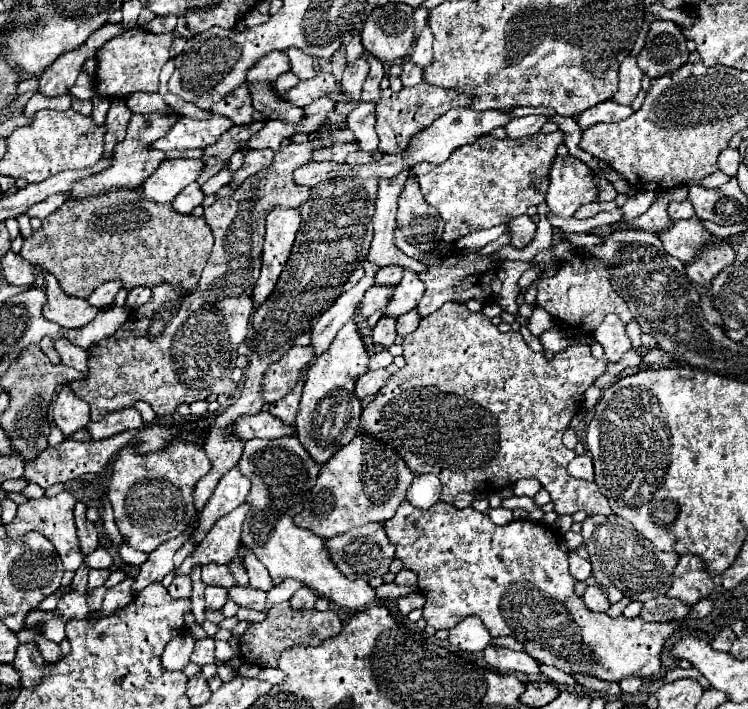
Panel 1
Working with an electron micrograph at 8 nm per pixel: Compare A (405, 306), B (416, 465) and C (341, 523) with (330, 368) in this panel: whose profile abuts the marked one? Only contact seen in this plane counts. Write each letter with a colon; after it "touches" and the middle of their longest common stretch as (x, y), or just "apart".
A: apart
B: touches (359, 420)
C: touches (339, 450)

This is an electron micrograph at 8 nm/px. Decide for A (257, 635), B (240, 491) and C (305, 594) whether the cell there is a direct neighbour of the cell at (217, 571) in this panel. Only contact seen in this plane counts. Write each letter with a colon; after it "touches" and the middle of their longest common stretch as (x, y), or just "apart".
A: apart
B: apart
C: apart

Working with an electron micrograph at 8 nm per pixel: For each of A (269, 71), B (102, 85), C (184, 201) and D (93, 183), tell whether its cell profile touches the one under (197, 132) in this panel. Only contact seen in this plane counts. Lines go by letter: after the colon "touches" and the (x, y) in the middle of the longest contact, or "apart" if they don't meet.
A: apart
B: apart
C: apart
D: touches (158, 139)

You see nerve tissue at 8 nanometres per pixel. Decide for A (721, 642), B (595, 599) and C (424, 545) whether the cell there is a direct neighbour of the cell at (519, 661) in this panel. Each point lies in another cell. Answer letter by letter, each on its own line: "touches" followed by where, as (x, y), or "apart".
A: apart
B: apart
C: touches (531, 656)

